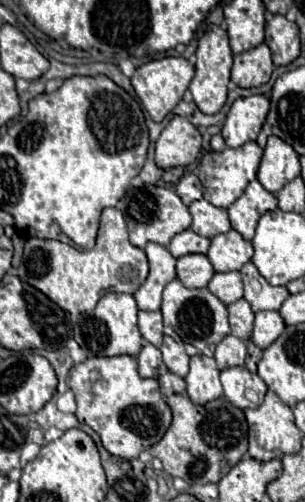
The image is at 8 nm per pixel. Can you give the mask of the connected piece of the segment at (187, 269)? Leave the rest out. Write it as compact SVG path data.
M192 253L176 259L176 275L184 287L206 287L214 273L216 271L206 255Z

